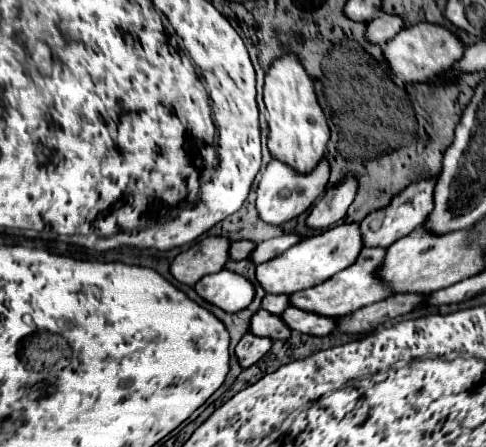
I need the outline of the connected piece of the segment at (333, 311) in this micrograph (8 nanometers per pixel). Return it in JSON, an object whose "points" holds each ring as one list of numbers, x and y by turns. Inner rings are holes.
{"points":[[361,249,357,261,353,265,349,265,347,269,329,277,329,281,309,287,301,293,289,295,289,305,297,307,301,311,307,311,307,313,323,315,323,317,343,317,365,305,371,305,375,301,389,297,389,289,385,289,385,285,377,279,377,269,381,267,383,257,385,257,385,249]]}

